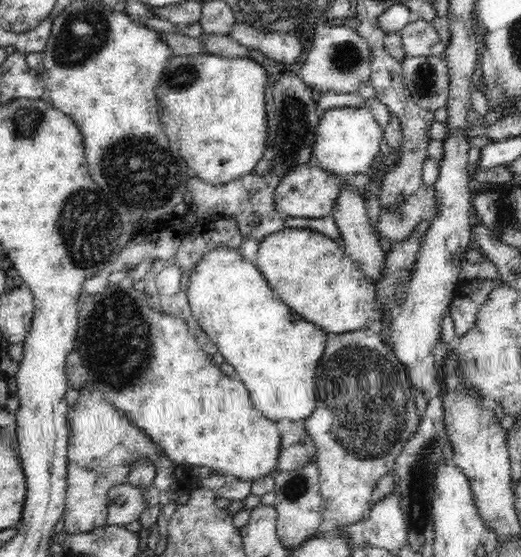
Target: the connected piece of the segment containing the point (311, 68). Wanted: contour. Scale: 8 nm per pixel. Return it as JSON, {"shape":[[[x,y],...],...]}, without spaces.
{"shape":[[[320,22],[315,32],[313,44],[298,72],[299,77],[309,87],[315,87],[320,92],[350,94],[356,93],[360,86],[369,82],[371,75],[369,46],[355,28],[352,29],[349,24],[328,26]]]}

